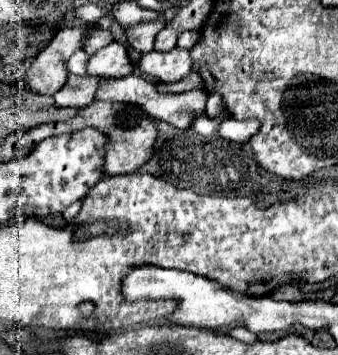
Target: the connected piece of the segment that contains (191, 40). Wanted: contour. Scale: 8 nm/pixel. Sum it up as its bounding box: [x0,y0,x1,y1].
[178,29,200,49]

